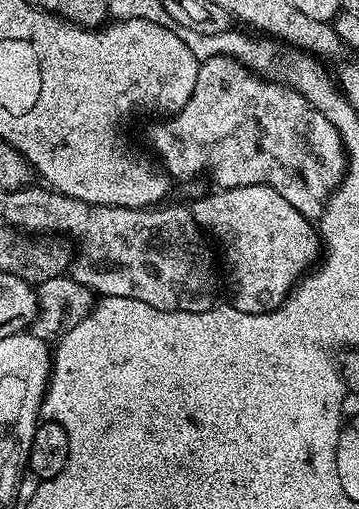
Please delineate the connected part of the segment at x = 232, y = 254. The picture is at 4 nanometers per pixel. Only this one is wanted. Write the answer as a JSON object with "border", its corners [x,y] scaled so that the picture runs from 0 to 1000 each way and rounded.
{"border":[[[671,365],[643,373],[616,369],[574,381],[535,397],[540,430],[599,477],[618,481],[618,499],[641,521],[641,546],[652,552],[652,585],[646,599],[669,613],[694,617],[741,617],[772,609],[836,548],[889,513],[891,460],[877,438],[847,426],[780,377],[744,365]]]}

